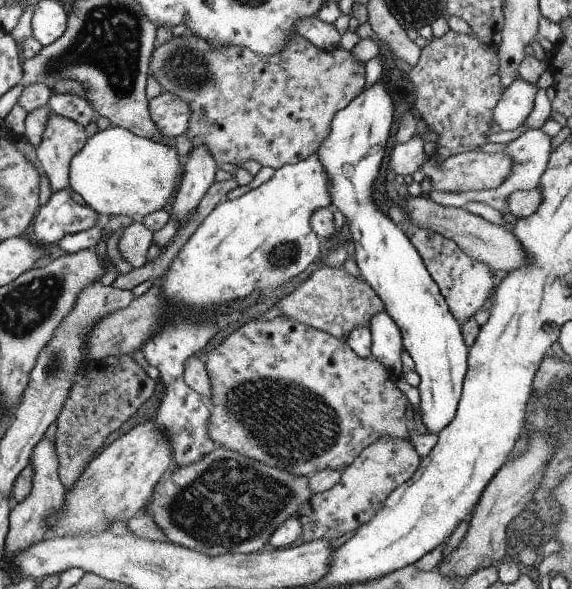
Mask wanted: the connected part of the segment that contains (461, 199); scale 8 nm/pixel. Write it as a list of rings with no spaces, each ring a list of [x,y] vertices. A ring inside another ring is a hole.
[[[533,129],[523,132],[519,138],[507,143],[503,154],[507,154],[507,156],[511,158],[511,174],[495,189],[460,193],[446,193],[433,190],[429,193],[429,199],[439,206],[454,208],[460,208],[467,202],[487,204],[487,206],[490,206],[493,210],[497,210],[497,212],[501,213],[505,220],[505,224],[502,226],[503,229],[507,230],[507,232],[512,232],[517,218],[511,215],[507,210],[507,196],[509,196],[511,192],[535,189],[539,185],[539,178],[541,178],[541,174],[545,172],[547,162],[549,162],[549,154],[551,154],[550,140],[551,138],[547,136],[545,132],[542,132],[540,129]]]

